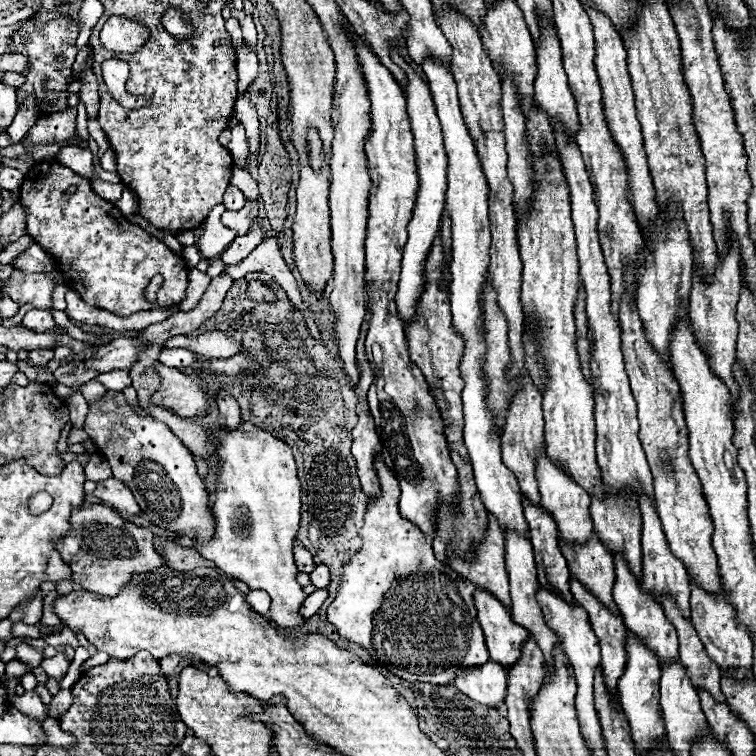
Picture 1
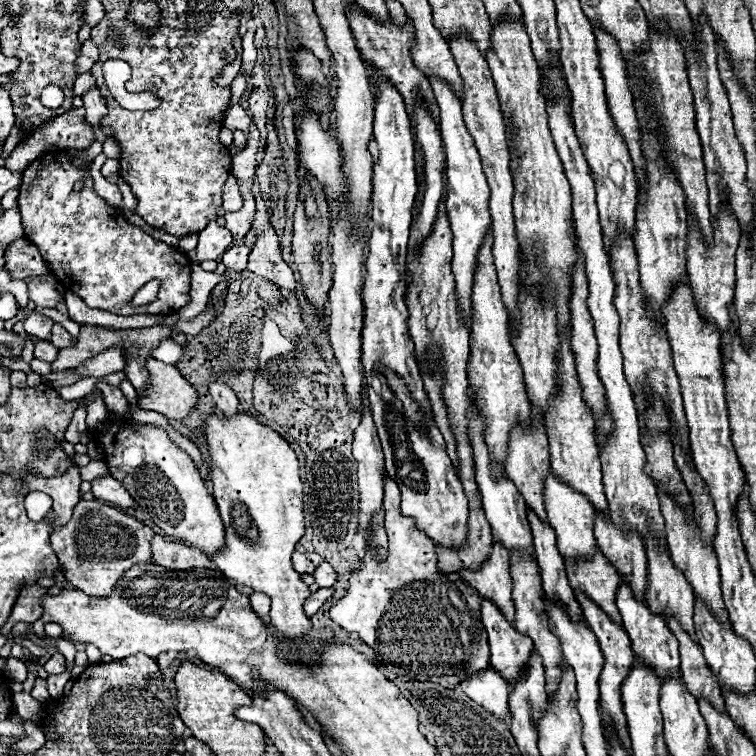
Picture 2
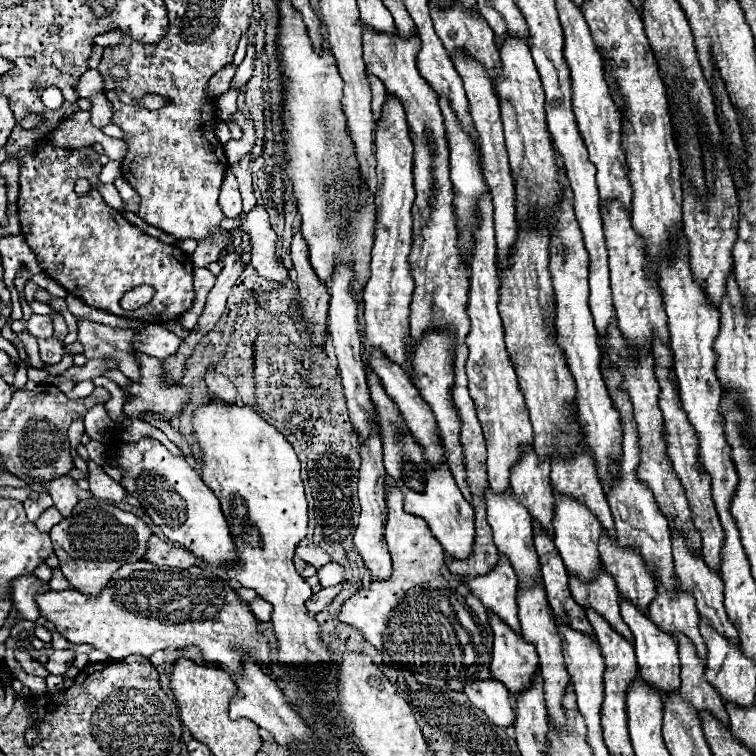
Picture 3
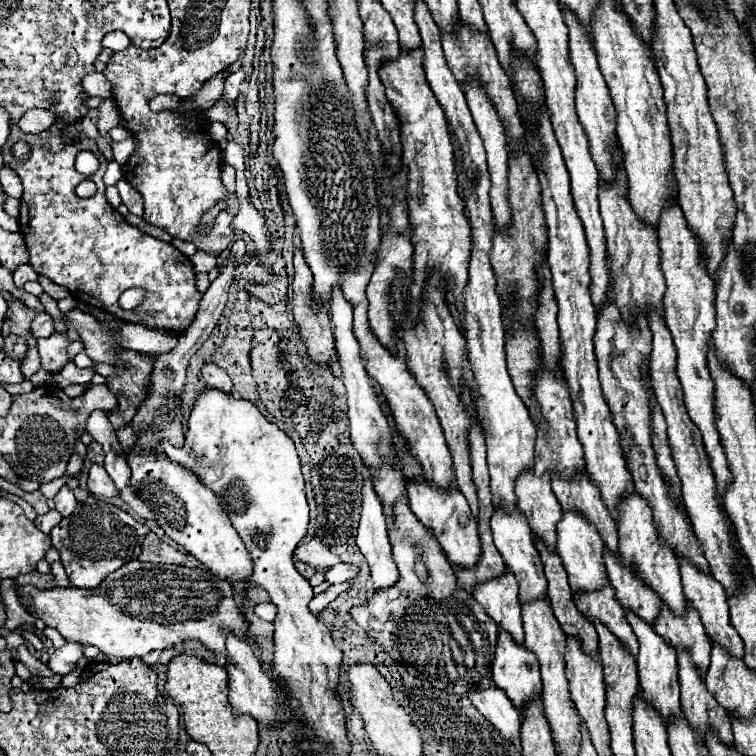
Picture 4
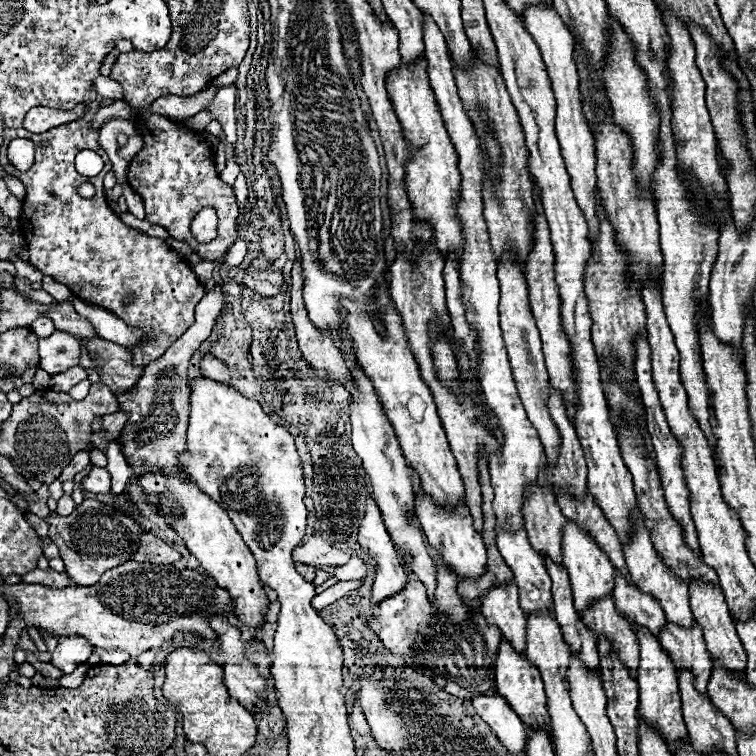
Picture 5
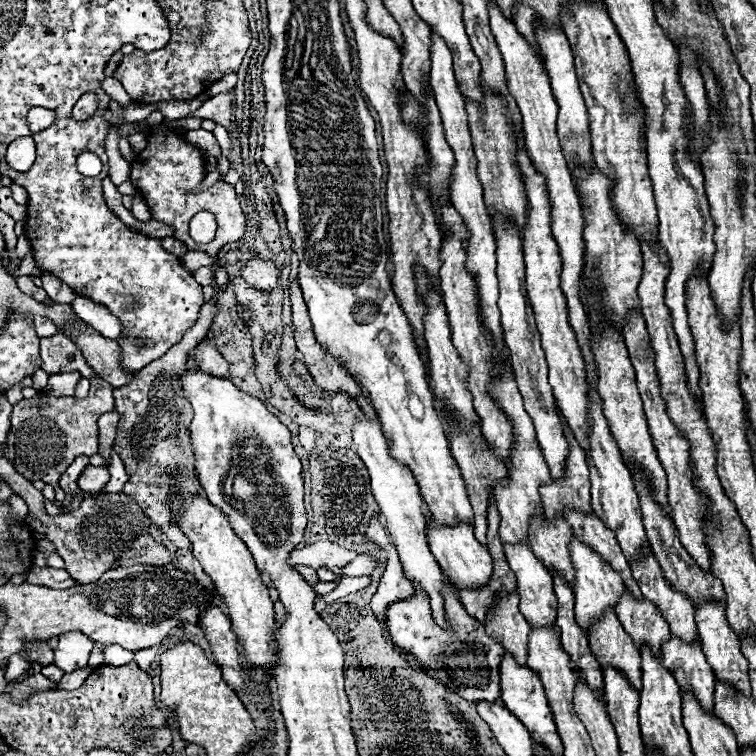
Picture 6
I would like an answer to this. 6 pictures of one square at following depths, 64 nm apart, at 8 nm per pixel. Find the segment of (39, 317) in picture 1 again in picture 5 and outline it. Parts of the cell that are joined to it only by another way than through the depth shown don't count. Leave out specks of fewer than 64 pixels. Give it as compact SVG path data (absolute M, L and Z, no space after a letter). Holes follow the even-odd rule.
M40 316L40 318L36 318L36 320L34 320L32 330L34 330L34 334L36 334L38 338L46 338L46 336L54 334L54 330L56 330L56 328L54 328L54 324L52 324L52 320L50 320L50 318Z

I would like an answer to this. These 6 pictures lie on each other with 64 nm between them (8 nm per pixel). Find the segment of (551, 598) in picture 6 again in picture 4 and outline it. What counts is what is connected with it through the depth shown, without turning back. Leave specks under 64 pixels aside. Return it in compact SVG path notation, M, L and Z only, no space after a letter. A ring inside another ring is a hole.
M494 512L492 520L490 520L492 532L494 532L494 544L500 550L500 554L504 556L506 566L514 572L518 586L520 586L520 602L522 604L530 604L530 600L538 600L538 596L546 598L548 594L548 580L544 576L544 566L540 562L538 550L532 544L532 536L530 536L530 528L526 522L526 516L522 512Z

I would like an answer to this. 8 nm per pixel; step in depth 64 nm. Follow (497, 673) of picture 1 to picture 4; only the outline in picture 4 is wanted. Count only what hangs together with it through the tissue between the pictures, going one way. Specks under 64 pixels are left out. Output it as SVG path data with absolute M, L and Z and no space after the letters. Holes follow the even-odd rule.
M494 686L488 690L468 692L468 698L478 708L478 712L482 712L482 716L486 716L486 720L500 732L500 736L510 742L518 740L518 724L522 724L520 712L500 688Z

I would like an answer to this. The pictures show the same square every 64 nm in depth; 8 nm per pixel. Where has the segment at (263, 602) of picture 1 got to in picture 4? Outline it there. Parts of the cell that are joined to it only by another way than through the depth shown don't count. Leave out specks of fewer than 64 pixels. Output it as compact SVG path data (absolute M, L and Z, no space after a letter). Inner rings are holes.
M264 602L264 604L258 604L258 606L254 608L254 612L256 612L262 620L272 622L274 616L276 616L276 606L274 606L272 602Z

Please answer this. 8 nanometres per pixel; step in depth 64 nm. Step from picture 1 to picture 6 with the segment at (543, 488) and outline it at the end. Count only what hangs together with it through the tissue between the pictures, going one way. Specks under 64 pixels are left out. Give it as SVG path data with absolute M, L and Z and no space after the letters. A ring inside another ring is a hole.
M572 538L570 554L574 558L574 568L576 568L576 586L574 586L576 606L574 606L574 614L576 614L576 622L580 624L580 628L584 632L588 632L590 624L594 624L594 620L598 620L598 616L602 616L602 612L606 612L606 608L616 608L616 604L620 600L620 594L624 590L624 584L622 584L622 578L604 560L600 560L600 556L596 556L586 544L578 542L576 538Z

